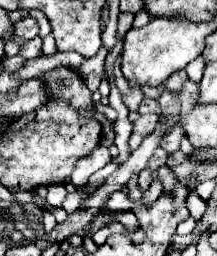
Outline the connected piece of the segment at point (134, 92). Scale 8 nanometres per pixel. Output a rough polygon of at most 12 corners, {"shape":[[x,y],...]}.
{"shape":[[122,76],[116,78],[122,100],[130,112],[138,112],[144,98],[140,88],[130,88]]}

